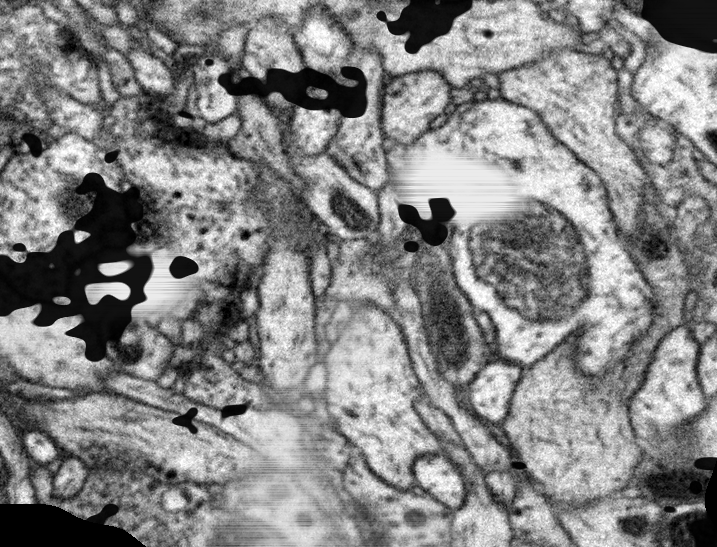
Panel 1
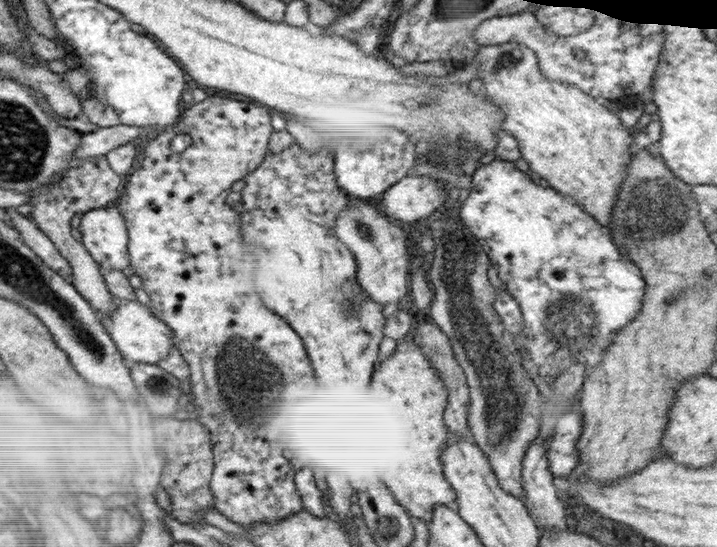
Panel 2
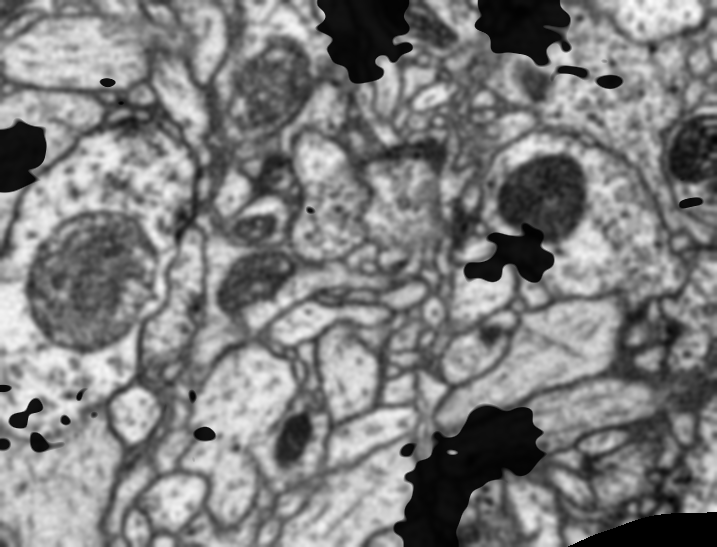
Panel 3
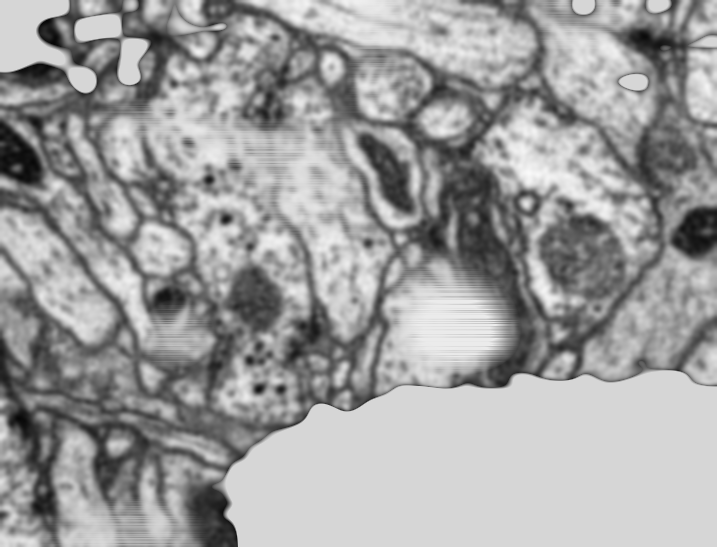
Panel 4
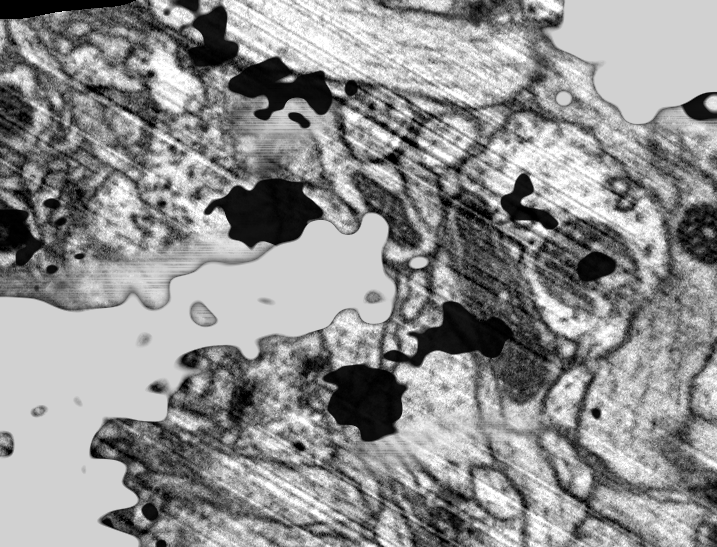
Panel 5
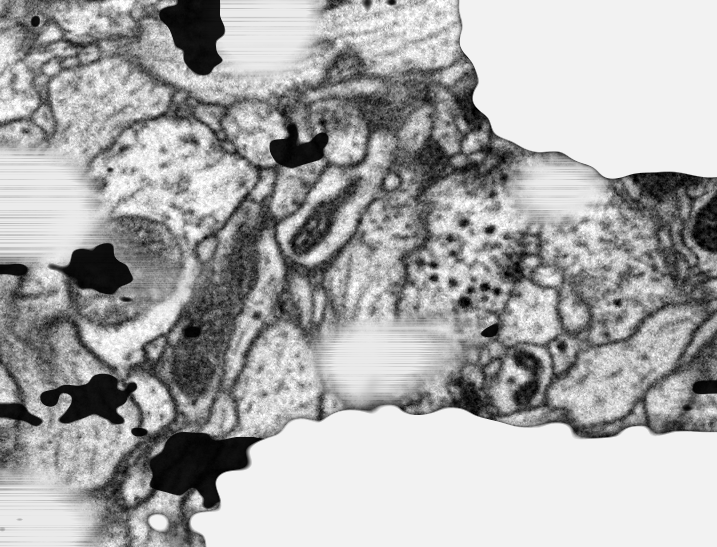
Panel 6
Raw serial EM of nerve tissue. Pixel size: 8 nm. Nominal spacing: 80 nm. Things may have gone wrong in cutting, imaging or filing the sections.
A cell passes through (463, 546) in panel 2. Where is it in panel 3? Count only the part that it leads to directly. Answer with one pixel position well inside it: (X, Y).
(175, 499)

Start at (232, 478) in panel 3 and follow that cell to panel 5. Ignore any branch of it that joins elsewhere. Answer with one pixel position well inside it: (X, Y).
(434, 395)

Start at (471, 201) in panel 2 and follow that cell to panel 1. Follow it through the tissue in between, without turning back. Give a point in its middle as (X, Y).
(534, 244)

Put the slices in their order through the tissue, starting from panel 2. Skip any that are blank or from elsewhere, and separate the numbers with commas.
2, 4, 5, 6, 1, 3

